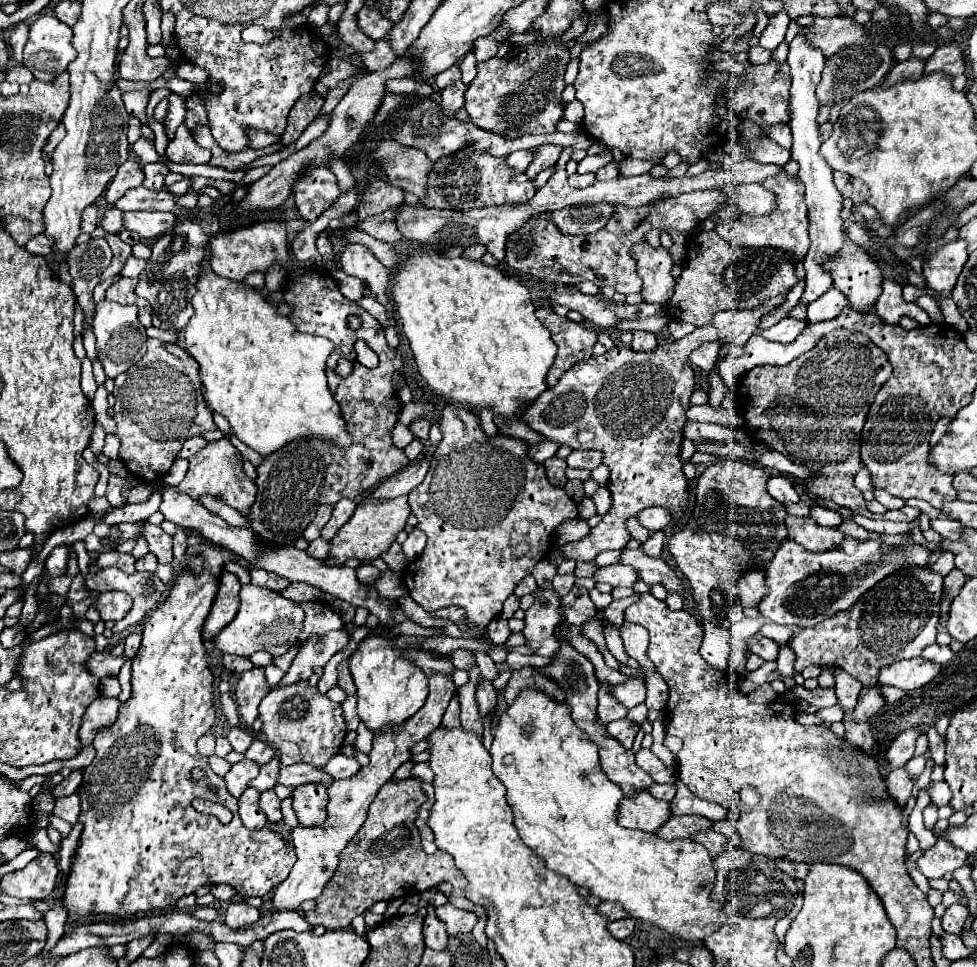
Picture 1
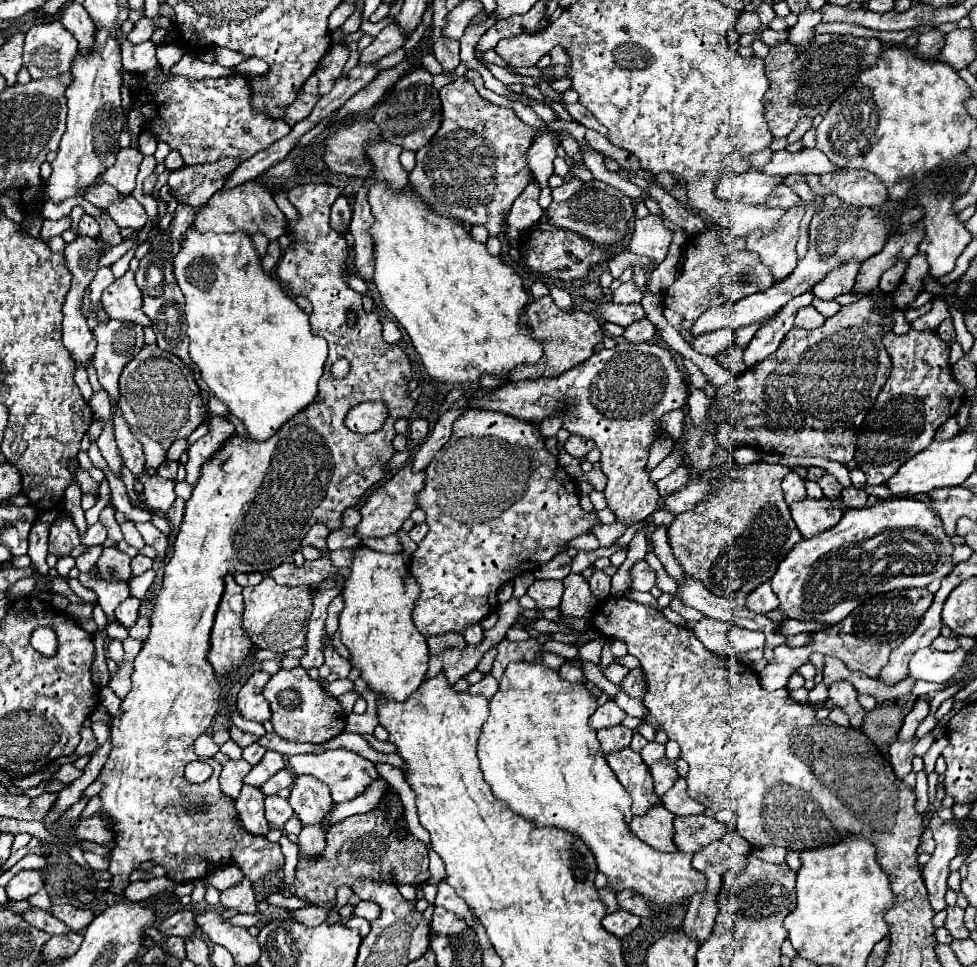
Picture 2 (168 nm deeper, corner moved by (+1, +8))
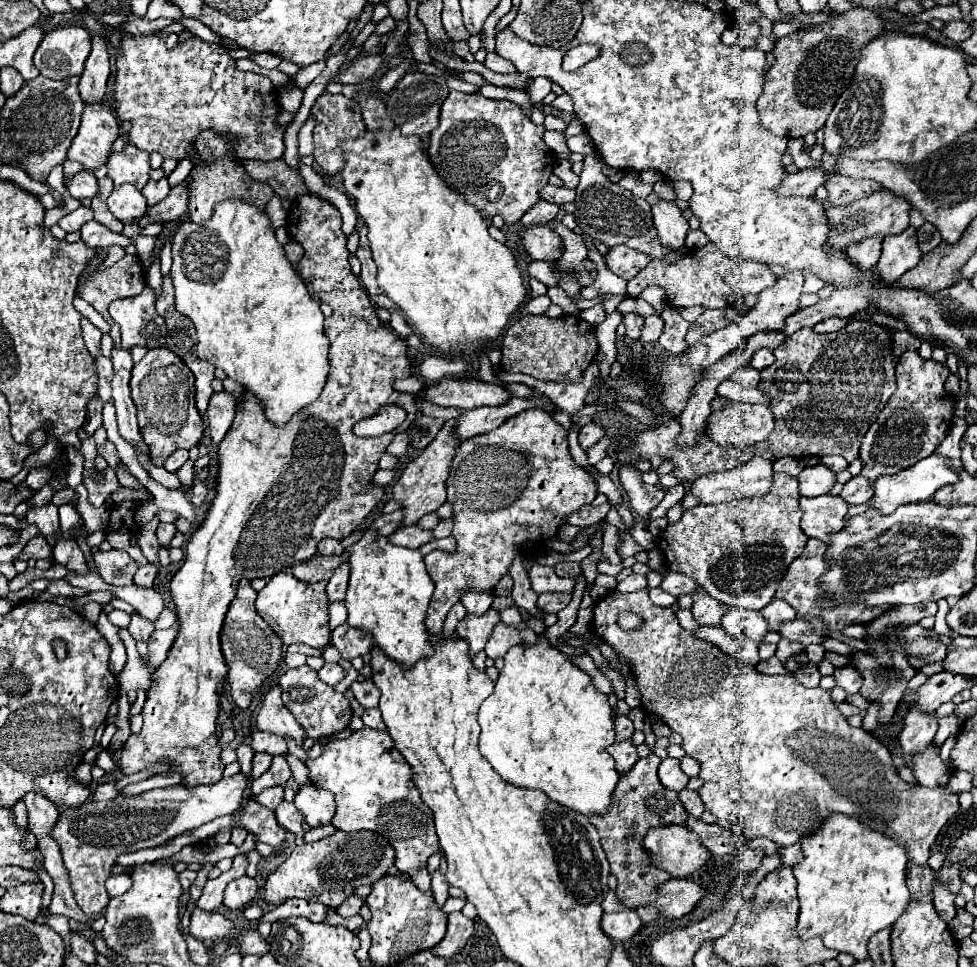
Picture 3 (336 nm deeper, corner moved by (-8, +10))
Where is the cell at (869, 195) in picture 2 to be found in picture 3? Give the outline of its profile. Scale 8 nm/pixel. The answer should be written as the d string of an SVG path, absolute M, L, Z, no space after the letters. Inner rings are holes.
M832 175L826 181L828 189L828 203L834 207L846 207L852 205L858 199L864 199L866 195L872 195L880 189L880 185L872 179L854 179L846 175Z

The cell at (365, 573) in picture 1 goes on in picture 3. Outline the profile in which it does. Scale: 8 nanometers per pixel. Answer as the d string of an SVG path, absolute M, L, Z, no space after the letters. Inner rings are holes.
M342 553L342 557L326 557L326 555L316 555L310 561L304 561L300 565L292 567L292 575L304 583L316 583L316 581L328 581L342 565L342 561L348 561L348 553Z

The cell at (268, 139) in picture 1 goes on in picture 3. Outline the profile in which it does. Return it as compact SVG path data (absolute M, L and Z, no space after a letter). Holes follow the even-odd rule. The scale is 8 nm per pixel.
M142 33L142 35L124 35L120 45L116 47L116 79L114 79L114 87L112 87L112 105L114 105L114 113L120 121L130 121L132 127L128 131L128 139L132 145L136 145L138 149L142 151L158 151L162 157L168 157L168 159L184 159L190 155L190 151L194 151L190 145L194 141L194 137L198 137L200 131L206 131L206 129L212 129L212 131L218 131L218 133L228 133L232 135L234 139L234 147L236 147L236 157L240 159L260 159L260 161L272 161L272 159L280 159L282 153L284 153L284 143L282 143L282 135L284 135L284 127L276 127L276 115L280 111L280 105L278 105L278 97L276 97L276 91L274 91L274 85L268 77L264 75L256 75L256 73L244 73L236 67L236 59L228 55L228 51L224 47L220 47L218 43L206 43L202 41L200 37L190 37L186 41L178 41L176 47L168 49L166 47L166 39L162 35L156 35L156 33Z

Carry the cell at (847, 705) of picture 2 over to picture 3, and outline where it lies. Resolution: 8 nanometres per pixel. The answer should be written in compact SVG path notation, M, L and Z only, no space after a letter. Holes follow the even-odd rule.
M848 663L846 667L838 667L834 671L834 679L836 683L848 693L848 695L854 695L860 691L860 685L862 685L862 675L854 669L852 663Z

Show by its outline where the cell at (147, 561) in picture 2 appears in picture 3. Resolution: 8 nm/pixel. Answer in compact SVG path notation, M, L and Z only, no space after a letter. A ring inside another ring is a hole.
M152 563L140 567L134 575L134 585L138 587L152 587L154 585L154 579L156 579L156 567Z

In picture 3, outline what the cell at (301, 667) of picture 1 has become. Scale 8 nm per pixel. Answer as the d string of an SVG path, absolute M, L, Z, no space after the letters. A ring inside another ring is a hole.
M342 563L334 575L330 577L328 581L328 587L326 587L326 593L328 593L328 599L330 603L334 601L342 601L346 597L346 589L348 589L348 563Z

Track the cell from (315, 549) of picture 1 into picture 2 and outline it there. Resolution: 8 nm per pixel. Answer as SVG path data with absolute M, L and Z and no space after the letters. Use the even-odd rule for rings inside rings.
M337 529L337 531L331 531L327 537L327 547L331 551L355 547L355 545L357 545L357 539L353 537L353 529Z

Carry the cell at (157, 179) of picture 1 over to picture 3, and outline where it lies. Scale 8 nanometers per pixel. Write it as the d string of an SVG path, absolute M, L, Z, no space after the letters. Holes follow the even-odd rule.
M162 177L162 179L158 179L158 181L148 181L146 183L146 187L142 189L142 195L148 199L148 205L152 207L152 205L156 205L156 203L160 203L162 199L166 199L168 197L168 193L170 193L170 185L168 185L168 179L166 177Z

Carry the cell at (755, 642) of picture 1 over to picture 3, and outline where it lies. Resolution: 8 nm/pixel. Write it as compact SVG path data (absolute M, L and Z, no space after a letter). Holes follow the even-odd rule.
M730 609L722 617L722 629L730 635L762 641L768 633L768 621L758 611L746 611L746 609Z

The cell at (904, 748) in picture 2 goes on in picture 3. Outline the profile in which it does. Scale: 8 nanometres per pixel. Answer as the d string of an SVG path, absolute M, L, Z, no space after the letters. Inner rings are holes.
M914 705L904 719L904 729L900 733L900 745L904 753L914 755L920 753L920 749L926 749L928 743L934 739L936 731L938 731L938 721L934 713L922 713Z

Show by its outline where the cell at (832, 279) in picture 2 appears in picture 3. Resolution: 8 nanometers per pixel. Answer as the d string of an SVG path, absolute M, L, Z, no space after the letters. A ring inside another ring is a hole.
M866 237L858 243L848 245L846 255L862 269L872 269L880 259L880 245L882 245L882 237Z

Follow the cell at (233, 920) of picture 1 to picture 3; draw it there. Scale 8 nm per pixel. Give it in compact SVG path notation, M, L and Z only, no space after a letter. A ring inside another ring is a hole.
M246 875L240 879L234 879L228 883L228 887L224 891L224 905L228 909L242 909L254 899L256 891L258 891L258 885L254 879L250 879Z

